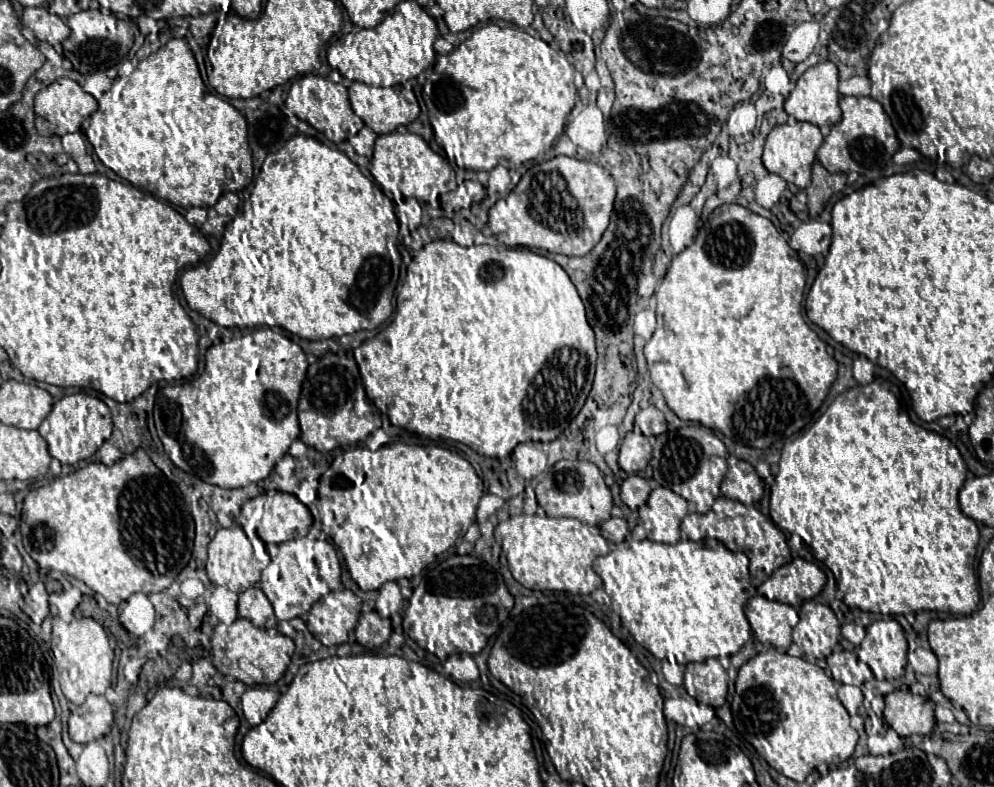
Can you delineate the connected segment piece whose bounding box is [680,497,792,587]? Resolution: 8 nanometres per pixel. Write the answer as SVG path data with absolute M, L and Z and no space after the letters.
M718 497L707 514L687 515L682 520L680 529L681 533L684 533L684 537L692 539L692 541L713 538L724 543L730 551L746 553L750 559L750 577L752 577L754 587L762 585L772 575L774 569L792 561L792 555L790 555L790 549L786 543L786 535L758 509L746 507L740 501L734 501L728 497Z

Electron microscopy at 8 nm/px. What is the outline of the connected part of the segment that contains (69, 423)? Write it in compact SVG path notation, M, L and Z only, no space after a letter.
M74 393L58 399L50 411L50 415L38 427L38 433L46 439L50 455L58 459L62 465L74 465L82 459L92 457L100 445L112 435L112 417L110 409L98 397L86 393Z

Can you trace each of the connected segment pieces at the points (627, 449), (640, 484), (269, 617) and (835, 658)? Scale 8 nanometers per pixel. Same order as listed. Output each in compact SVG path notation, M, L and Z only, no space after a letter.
M640 429L630 431L620 445L620 459L618 459L620 467L626 473L640 473L648 467L650 459L652 459L652 445L648 437L642 435Z
M630 475L628 479L624 479L624 483L620 487L622 503L626 503L632 511L642 507L648 501L648 495L650 495L650 485L640 475Z
M252 587L238 595L238 615L262 629L274 629L278 625L272 603L266 599L260 587Z
M851 651L832 653L827 658L827 664L831 677L843 684L861 686L866 680L873 678L868 665L860 661Z

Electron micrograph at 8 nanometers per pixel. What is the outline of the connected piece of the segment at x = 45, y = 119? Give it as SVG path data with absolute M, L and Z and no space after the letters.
M56 79L48 87L44 87L36 97L34 97L34 113L36 117L36 129L40 135L66 135L80 131L82 123L98 109L98 101L88 95L76 81L72 79Z

